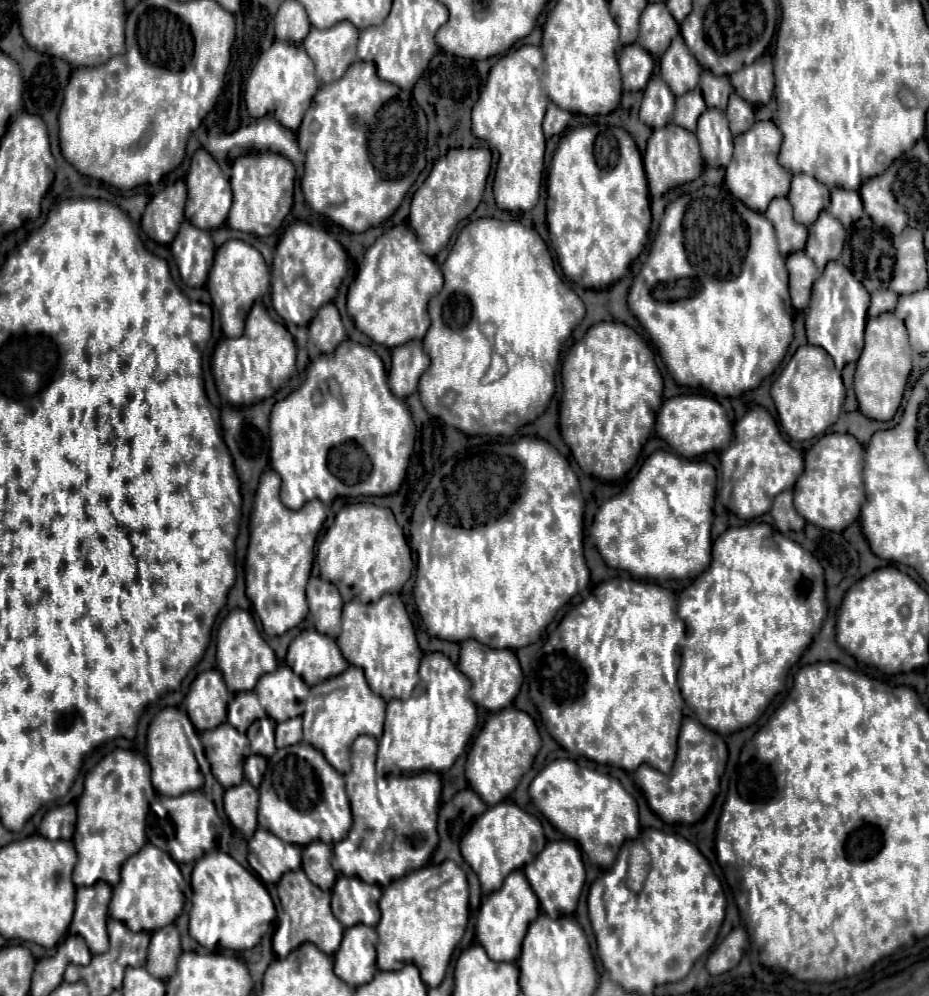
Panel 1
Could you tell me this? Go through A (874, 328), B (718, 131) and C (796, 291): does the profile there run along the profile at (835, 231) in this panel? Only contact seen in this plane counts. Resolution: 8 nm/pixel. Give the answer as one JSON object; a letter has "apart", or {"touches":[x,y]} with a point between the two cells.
{"A":"apart","B":"apart","C":{"touches":[811,260]}}

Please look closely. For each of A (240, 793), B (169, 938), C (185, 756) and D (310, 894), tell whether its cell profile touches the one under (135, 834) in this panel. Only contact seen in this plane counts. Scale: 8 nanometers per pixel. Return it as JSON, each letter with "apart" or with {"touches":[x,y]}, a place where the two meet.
{"A":"apart","B":"apart","C":{"touches":[150,774]},"D":"apart"}

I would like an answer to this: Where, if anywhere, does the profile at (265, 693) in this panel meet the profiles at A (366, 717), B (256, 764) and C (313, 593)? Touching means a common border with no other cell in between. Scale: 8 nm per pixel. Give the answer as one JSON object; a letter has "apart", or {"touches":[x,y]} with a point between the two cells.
{"A":{"touches":[306,700]},"B":"apart","C":"apart"}

